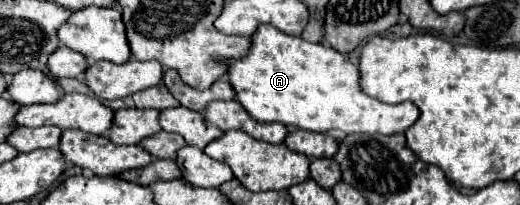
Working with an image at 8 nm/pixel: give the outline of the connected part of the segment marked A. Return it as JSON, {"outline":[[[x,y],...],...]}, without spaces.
{"outline":[[[259,26],[251,36],[251,50],[241,60],[229,60],[229,82],[233,84],[239,102],[243,108],[259,122],[281,122],[285,126],[297,126],[311,132],[329,132],[343,130],[345,134],[403,134],[419,118],[419,108],[413,102],[385,104],[377,98],[371,98],[359,86],[359,68],[351,64],[341,52],[329,48],[327,44],[313,44],[279,32],[273,26]]]}

